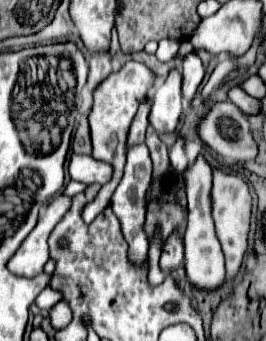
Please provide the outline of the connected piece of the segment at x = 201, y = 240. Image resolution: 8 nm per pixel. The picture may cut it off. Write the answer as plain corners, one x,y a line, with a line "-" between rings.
198,155
192,165
184,171
186,197
188,197
188,227
184,233
184,271
190,285
198,291
216,291
224,285
224,255
214,233
214,223
210,217
210,187
212,187
212,167

